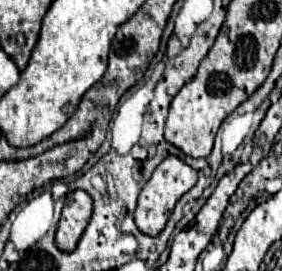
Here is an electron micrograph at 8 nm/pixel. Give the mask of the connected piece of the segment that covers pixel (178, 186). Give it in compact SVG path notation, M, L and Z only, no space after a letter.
M174 155L166 157L166 159L156 167L156 171L154 171L152 177L150 177L150 181L144 185L144 189L140 191L138 207L136 207L136 211L134 211L134 219L136 219L138 229L140 229L142 233L146 233L146 235L152 235L152 237L158 235L158 233L164 229L164 225L166 225L166 221L168 221L168 217L170 217L176 201L178 201L186 191L190 191L190 189L196 185L196 181L198 181L198 173L196 173L190 165L186 165L180 157L174 157Z

